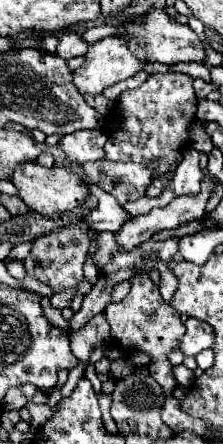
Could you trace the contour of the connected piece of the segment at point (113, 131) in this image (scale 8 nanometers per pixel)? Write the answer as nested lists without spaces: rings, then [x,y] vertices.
[[[169,72],[167,75],[151,75],[139,89],[121,93],[115,105],[115,115],[119,123],[107,125],[109,141],[105,143],[105,159],[109,161],[135,161],[151,163],[157,161],[153,169],[153,179],[167,177],[171,167],[183,159],[183,149],[189,145],[189,127],[195,121],[197,99],[193,91],[193,77],[185,73]]]

